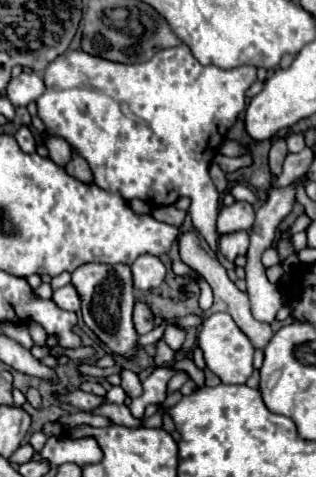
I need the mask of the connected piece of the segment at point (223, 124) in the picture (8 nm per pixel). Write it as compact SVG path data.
M180 44L176 48L160 50L160 52L156 52L156 56L152 56L148 62L142 62L142 64L116 64L116 62L110 62L110 60L104 60L104 58L98 58L98 56L90 56L84 50L68 50L62 56L58 56L52 64L48 64L48 68L44 70L46 90L36 100L36 104L38 104L38 116L44 122L46 130L52 136L64 138L80 156L84 156L84 160L88 160L88 166L94 174L94 184L98 188L108 190L108 192L118 192L126 202L130 202L132 198L140 198L140 200L148 202L150 206L170 206L170 204L176 204L178 198L188 196L192 200L192 206L190 206L188 214L192 218L192 224L194 224L196 232L204 236L212 250L216 250L218 248L216 218L218 218L218 208L220 208L218 206L220 204L220 194L218 194L218 190L216 190L216 186L214 186L214 182L208 174L208 166L214 160L214 156L218 154L218 150L220 150L220 146L226 138L226 132L232 128L232 124L236 122L240 112L244 112L244 108L246 108L246 90L252 86L254 80L256 80L256 68L254 66L238 66L238 68L232 68L232 70L222 70L218 66L202 66L192 56L192 52L186 44Z

